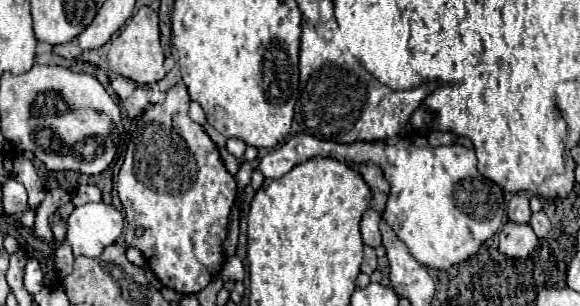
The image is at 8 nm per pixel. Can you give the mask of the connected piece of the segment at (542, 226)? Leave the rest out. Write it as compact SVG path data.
M535 212L533 216L531 216L531 228L533 228L533 232L539 236L539 238L543 238L543 236L547 236L547 232L551 230L551 224L549 224L549 218L543 214L543 212Z

